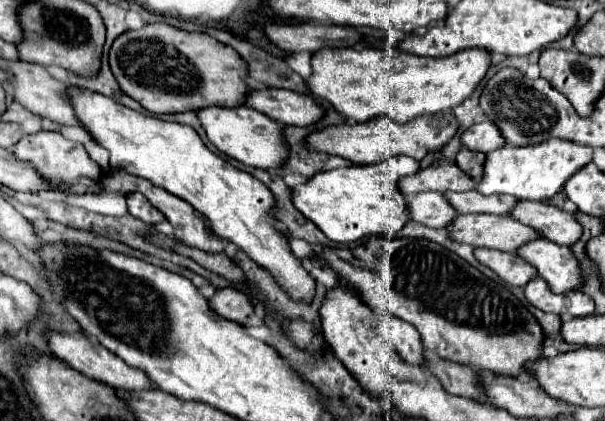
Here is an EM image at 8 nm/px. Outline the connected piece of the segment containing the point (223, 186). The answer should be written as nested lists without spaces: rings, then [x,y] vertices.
[[[81,87],[67,89],[65,101],[73,105],[77,121],[93,137],[93,141],[111,153],[109,165],[113,169],[125,169],[125,173],[143,177],[181,197],[209,219],[215,235],[235,243],[255,263],[269,269],[291,299],[311,301],[315,293],[315,279],[291,253],[287,239],[267,223],[273,207],[273,195],[261,181],[211,153],[197,131],[189,125],[143,115],[121,105],[113,97]]]

